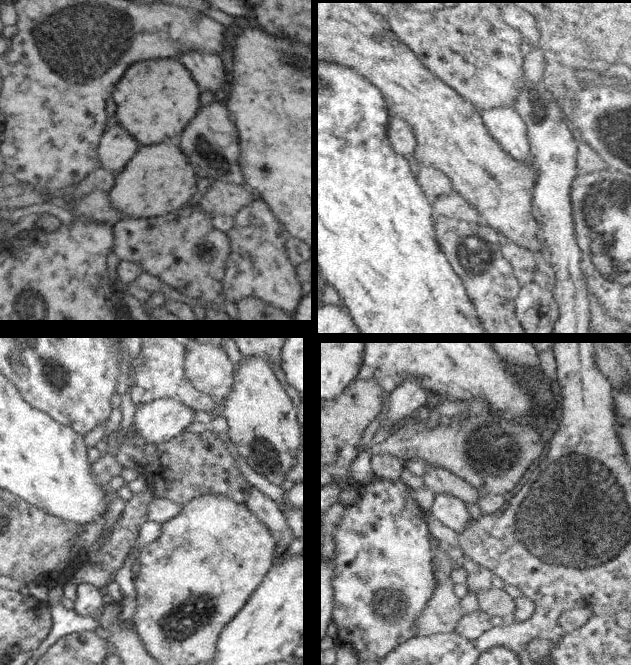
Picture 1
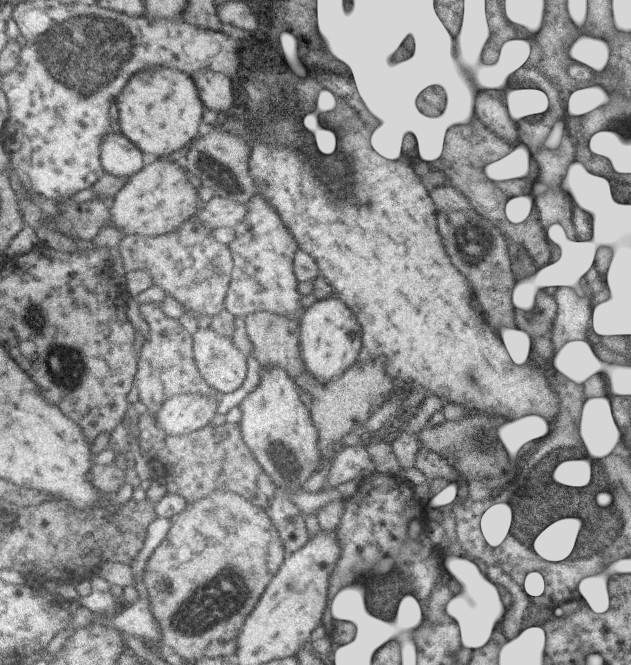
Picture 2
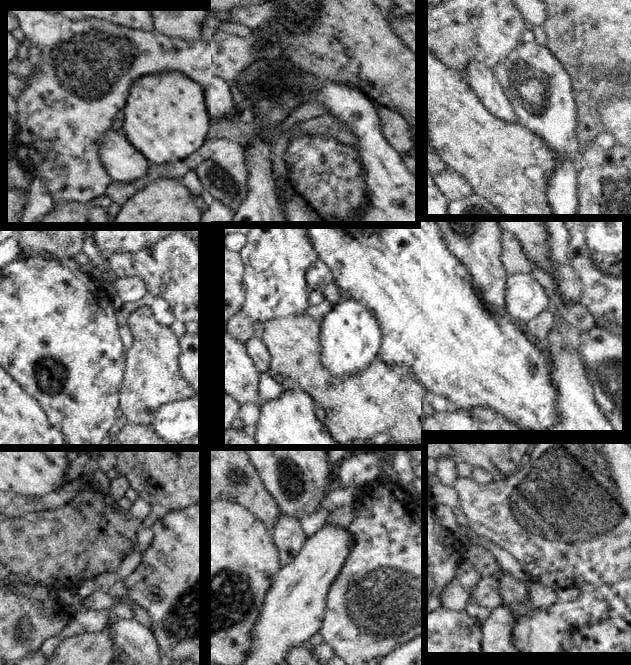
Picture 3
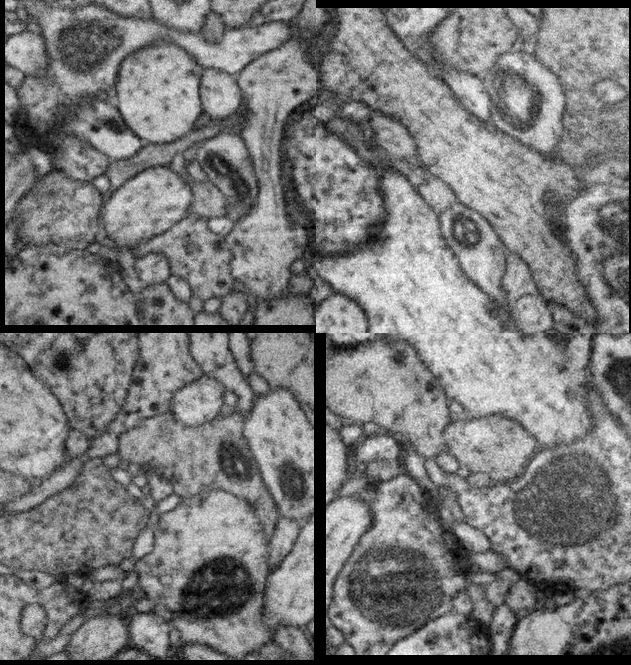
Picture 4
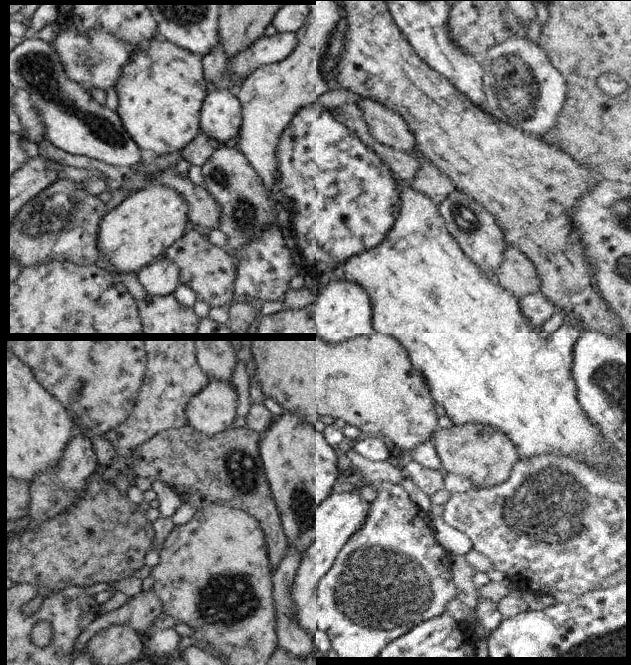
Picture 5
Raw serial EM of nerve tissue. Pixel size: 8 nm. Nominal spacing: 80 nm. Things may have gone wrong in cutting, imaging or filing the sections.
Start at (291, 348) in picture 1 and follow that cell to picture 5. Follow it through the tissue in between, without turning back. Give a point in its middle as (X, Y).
(341, 315)

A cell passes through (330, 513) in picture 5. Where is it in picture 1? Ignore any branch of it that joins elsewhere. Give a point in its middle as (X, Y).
(268, 630)

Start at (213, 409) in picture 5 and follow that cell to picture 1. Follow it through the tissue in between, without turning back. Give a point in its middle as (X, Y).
(160, 421)

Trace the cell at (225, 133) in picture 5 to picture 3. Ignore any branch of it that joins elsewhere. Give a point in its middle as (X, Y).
(212, 99)

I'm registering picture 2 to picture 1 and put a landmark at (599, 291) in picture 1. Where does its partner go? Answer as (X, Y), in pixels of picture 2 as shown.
(597, 288)

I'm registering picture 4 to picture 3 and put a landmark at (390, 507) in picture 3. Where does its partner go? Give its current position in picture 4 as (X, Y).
(399, 489)

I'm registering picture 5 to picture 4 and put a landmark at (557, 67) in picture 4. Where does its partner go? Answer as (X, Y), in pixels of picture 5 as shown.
(559, 60)

